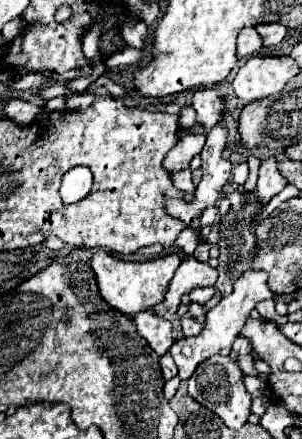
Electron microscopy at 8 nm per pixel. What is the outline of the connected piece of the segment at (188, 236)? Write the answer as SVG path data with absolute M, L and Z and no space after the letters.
M190 228L184 229L175 241L174 247L181 249L187 256L192 255L198 246L198 236Z

